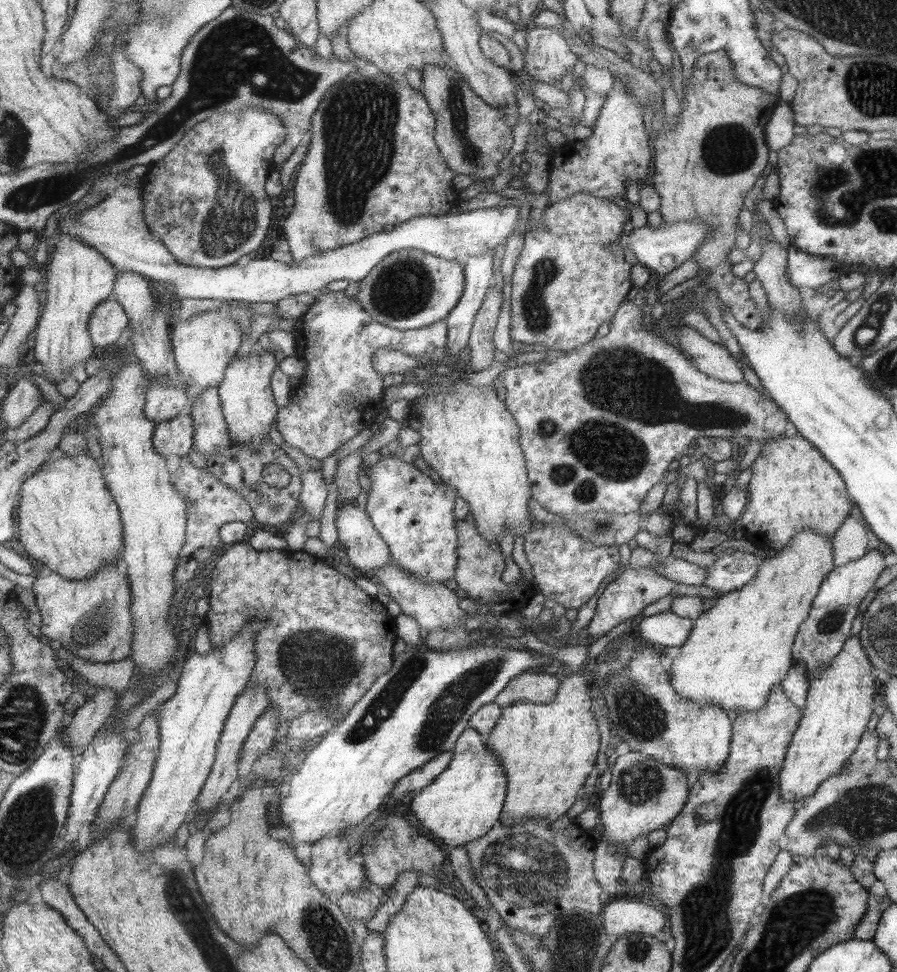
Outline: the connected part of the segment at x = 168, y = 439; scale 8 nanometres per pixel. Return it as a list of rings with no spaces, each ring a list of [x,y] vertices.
[[[188,409],[181,411],[174,419],[163,421],[155,424],[152,433],[152,444],[155,452],[159,453],[161,457],[173,456],[185,457],[192,449],[193,445],[193,427],[191,417]]]

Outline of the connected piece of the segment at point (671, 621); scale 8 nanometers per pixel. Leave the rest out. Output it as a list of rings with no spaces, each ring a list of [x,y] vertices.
[[[670,610],[643,617],[639,623],[639,638],[657,646],[676,646],[687,640],[693,622],[689,618],[680,617]]]

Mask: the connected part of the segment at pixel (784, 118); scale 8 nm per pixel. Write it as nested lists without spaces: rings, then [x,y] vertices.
[[[780,101],[765,122],[764,138],[769,150],[777,152],[793,139],[794,120],[789,103]]]

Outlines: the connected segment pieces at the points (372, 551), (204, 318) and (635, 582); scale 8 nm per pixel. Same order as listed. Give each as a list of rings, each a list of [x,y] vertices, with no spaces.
[[[339,502],[337,505],[335,528],[338,541],[344,548],[340,554],[344,562],[360,575],[383,568],[390,560],[390,552],[365,510],[358,508],[355,502]]]
[[[223,308],[198,313],[179,321],[170,329],[170,333],[171,350],[178,374],[183,375],[185,384],[194,391],[219,386],[225,367],[236,357],[242,340],[239,325],[227,315],[227,311],[223,311]]]
[[[643,567],[641,569],[629,569],[625,570],[615,580],[610,580],[608,585],[603,589],[603,592],[598,596],[596,600],[596,606],[594,614],[585,626],[585,633],[589,636],[589,639],[593,641],[609,632],[613,626],[629,620],[637,616],[642,608],[649,606],[655,600],[663,598],[663,596],[669,596],[673,594],[677,596],[697,596],[703,600],[708,601],[710,604],[713,600],[717,599],[719,595],[723,595],[723,592],[717,592],[713,588],[707,588],[707,586],[697,585],[691,586],[673,582],[668,578],[657,575],[653,568]]]

